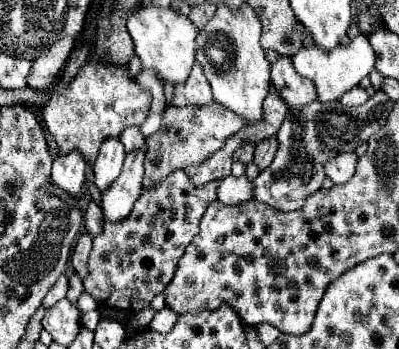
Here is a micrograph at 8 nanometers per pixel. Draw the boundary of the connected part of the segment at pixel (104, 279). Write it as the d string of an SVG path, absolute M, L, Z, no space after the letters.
M181 170L169 174L165 182L157 182L153 190L143 190L129 218L123 218L121 222L105 222L103 232L95 236L87 264L89 274L83 278L85 292L89 292L97 302L109 302L109 307L131 308L133 312L149 308L151 298L161 294L163 288L171 282L181 254L185 252L189 242L193 242L193 238L197 236L197 226L201 224L205 206L213 200L217 200L217 182L209 182L197 188L189 182L189 178Z

